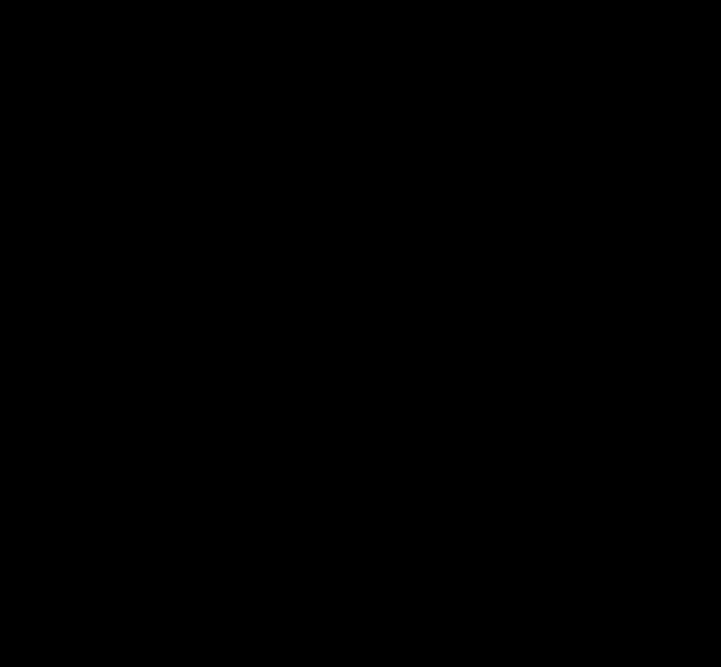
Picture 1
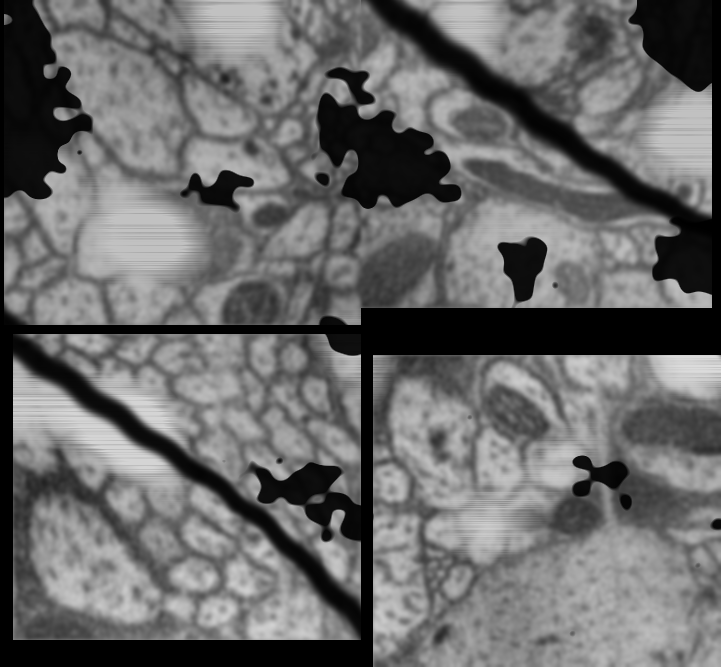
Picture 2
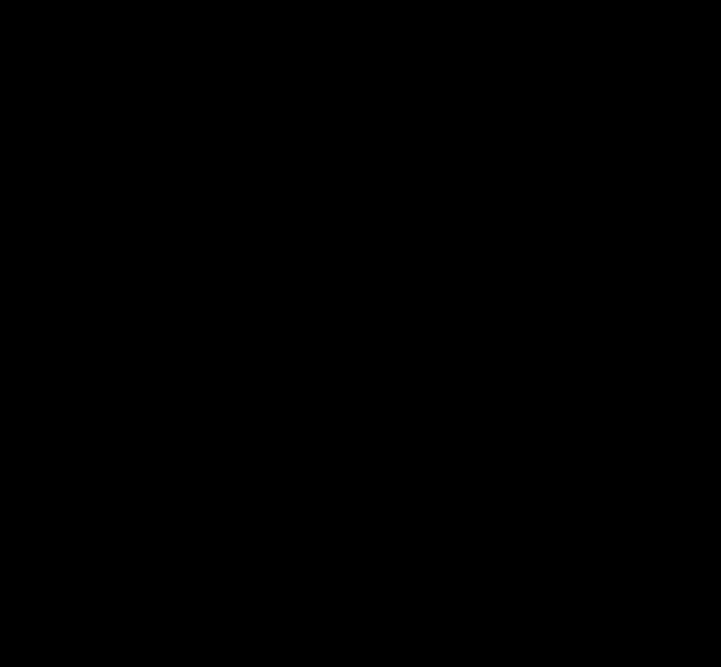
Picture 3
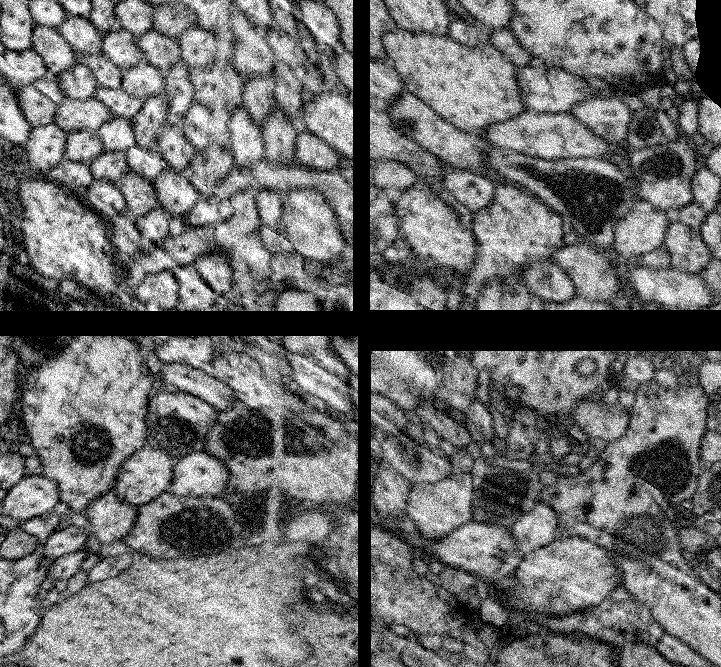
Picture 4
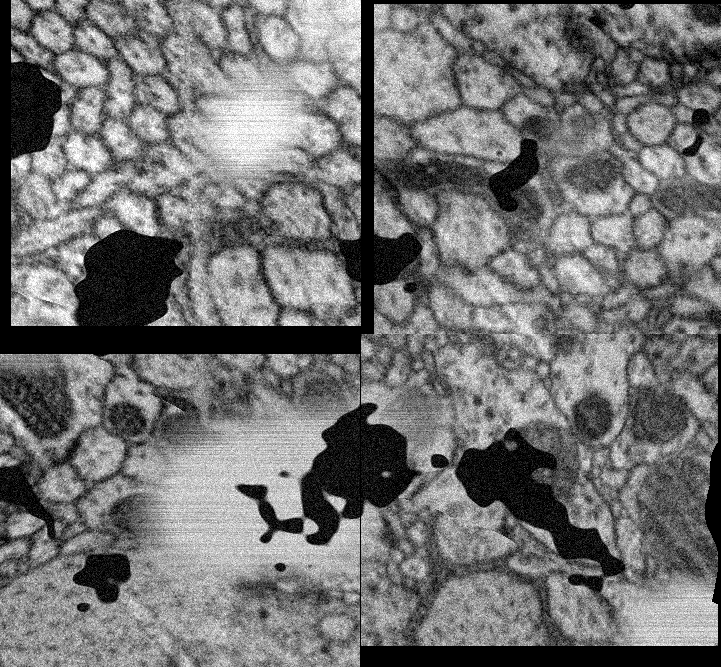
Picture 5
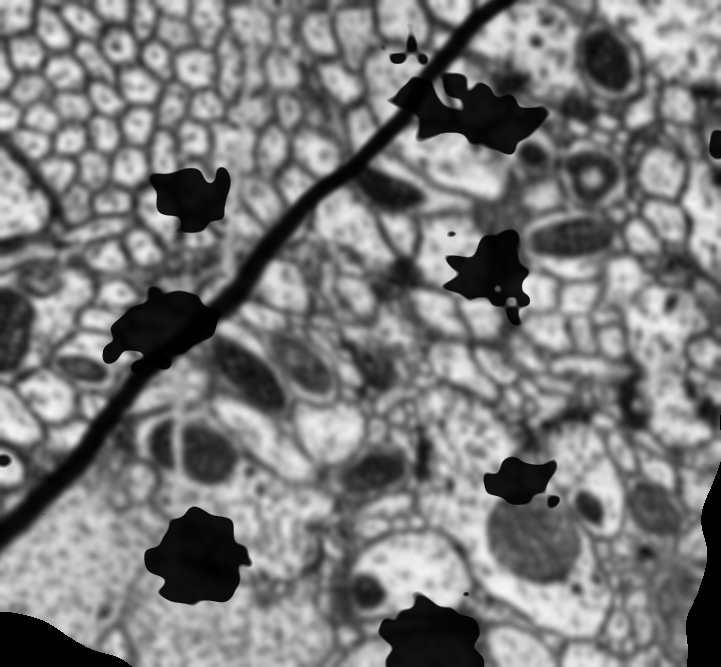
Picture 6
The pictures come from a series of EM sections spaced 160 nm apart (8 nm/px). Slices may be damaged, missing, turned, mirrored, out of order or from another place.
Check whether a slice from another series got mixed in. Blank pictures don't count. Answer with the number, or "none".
none

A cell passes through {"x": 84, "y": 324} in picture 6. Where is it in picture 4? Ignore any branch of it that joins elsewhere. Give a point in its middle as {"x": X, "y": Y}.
{"x": 188, "y": 380}

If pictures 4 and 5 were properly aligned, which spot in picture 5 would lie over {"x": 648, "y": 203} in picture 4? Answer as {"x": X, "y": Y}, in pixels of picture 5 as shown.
{"x": 595, "y": 201}

